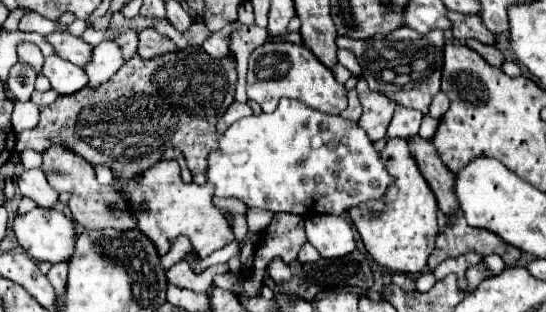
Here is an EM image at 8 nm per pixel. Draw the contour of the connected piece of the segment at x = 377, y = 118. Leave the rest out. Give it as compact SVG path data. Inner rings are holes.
M363 77L357 83L357 95L363 105L363 115L359 119L359 125L367 131L371 141L383 139L393 119L397 103L387 99L385 95L379 95L377 91L371 91L367 87L367 81L363 81Z

